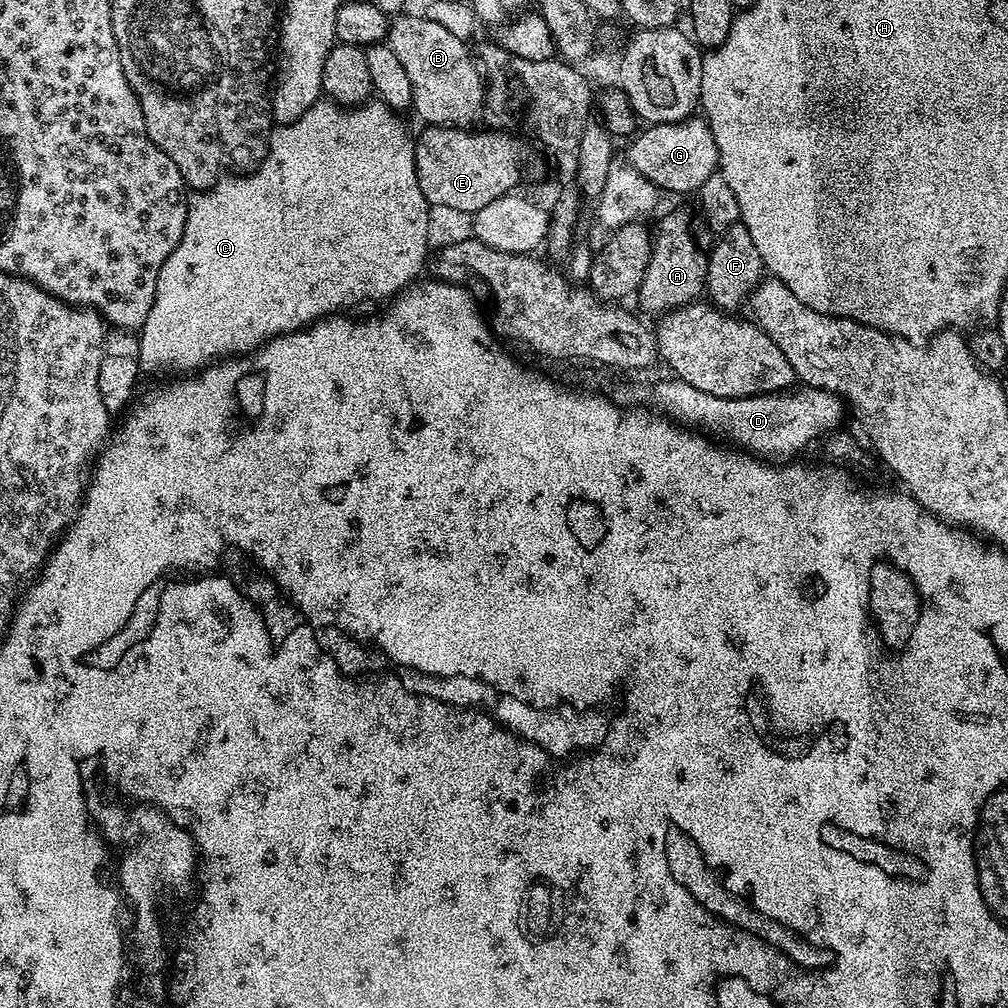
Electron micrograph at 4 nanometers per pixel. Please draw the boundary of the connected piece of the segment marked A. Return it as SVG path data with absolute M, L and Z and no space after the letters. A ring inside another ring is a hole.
M676 208L668 212L656 224L656 232L651 233L652 253L644 270L644 281L640 283L641 313L663 314L675 308L685 308L705 291L704 279L708 273L708 258L705 249L700 249L692 241L692 216ZM644 311L644 312L643 312Z

